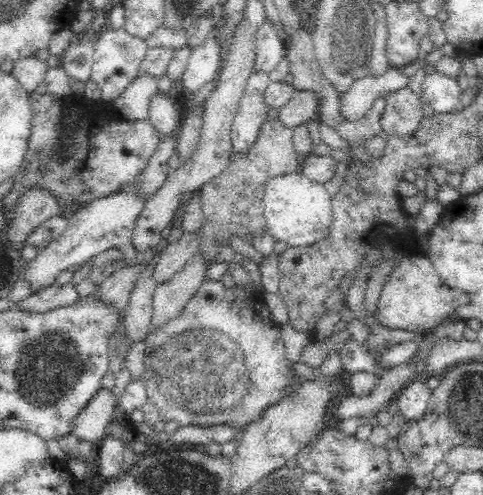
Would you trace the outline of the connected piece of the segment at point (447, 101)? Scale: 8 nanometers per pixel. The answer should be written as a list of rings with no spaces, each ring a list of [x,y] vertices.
[[[437,71],[428,74],[422,84],[422,99],[436,113],[452,113],[459,106],[462,92],[458,80],[448,78]]]

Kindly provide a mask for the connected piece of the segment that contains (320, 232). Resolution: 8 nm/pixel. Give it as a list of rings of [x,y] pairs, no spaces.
[[[300,171],[270,178],[266,183],[262,200],[266,230],[270,232],[277,241],[282,240],[282,242],[286,242],[288,247],[309,247],[317,240],[325,239],[328,236],[333,222],[331,197],[323,184],[310,180]]]

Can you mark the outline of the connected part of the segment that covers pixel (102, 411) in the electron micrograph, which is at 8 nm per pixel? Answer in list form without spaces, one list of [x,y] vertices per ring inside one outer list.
[[[101,388],[74,418],[70,433],[80,441],[101,442],[107,436],[107,426],[112,421],[115,406],[112,391]]]

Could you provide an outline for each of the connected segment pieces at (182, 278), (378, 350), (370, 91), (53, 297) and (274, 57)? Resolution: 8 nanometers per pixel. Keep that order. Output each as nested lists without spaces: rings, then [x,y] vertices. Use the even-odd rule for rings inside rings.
[[[200,253],[194,255],[185,267],[179,270],[170,280],[159,283],[153,296],[154,314],[149,329],[162,326],[172,320],[183,308],[202,282],[206,280],[208,263]]]
[[[364,310],[364,316],[360,318],[361,322],[366,324],[369,328],[369,334],[366,340],[363,342],[367,346],[367,353],[372,359],[374,359],[375,364],[381,365],[381,355],[382,352],[386,352],[388,348],[400,344],[400,342],[406,342],[409,340],[420,340],[418,334],[413,332],[408,332],[404,329],[393,329],[378,323],[374,313]]]
[[[392,66],[381,76],[360,78],[342,97],[338,97],[341,116],[348,122],[361,122],[376,98],[407,88],[408,83],[408,76],[399,67]]]
[[[73,283],[62,286],[50,285],[44,290],[36,290],[23,301],[17,302],[16,307],[30,312],[48,312],[50,309],[72,304],[79,297],[77,287]]]
[[[266,18],[257,32],[254,71],[268,74],[273,72],[286,55],[287,44],[284,41],[281,28]]]

